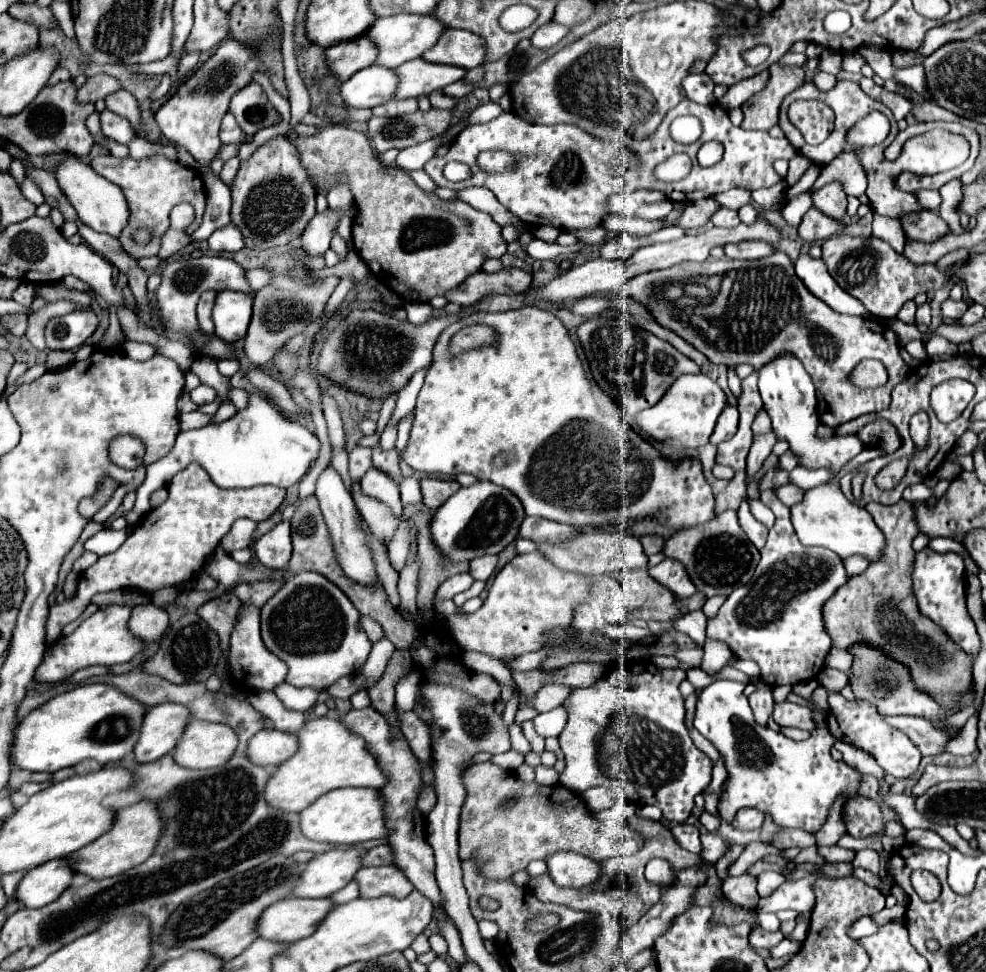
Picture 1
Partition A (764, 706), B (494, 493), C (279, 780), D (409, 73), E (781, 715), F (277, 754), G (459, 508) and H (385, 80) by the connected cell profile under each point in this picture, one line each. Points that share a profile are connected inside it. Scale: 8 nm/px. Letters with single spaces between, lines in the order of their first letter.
A
B G
C
D
E
F
H

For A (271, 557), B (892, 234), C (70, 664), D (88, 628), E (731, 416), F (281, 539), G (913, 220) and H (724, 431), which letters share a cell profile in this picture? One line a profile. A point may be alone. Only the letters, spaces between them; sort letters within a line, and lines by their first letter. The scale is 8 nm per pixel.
A F
B
C D
E H
G

